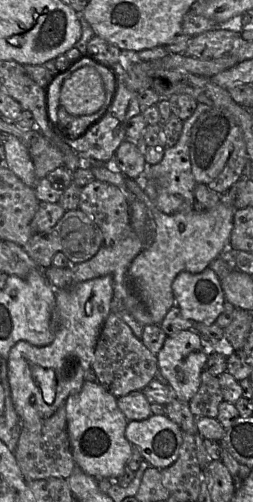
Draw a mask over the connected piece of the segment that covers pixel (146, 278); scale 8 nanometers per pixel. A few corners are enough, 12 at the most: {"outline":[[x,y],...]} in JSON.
{"outline":[[140,181],[151,243],[129,284],[159,325],[175,305],[172,283],[200,273],[229,248],[237,208],[165,214]]}

